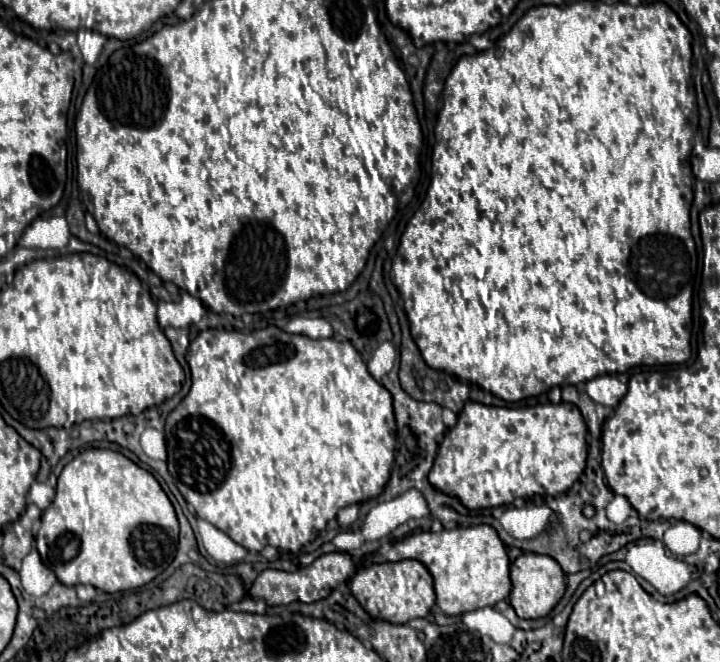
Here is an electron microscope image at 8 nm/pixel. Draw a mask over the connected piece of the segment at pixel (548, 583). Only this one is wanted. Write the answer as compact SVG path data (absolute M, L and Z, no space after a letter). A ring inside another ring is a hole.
M521 554L513 564L511 564L511 606L515 608L519 618L541 618L547 616L555 604L561 600L563 592L565 592L565 572L561 570L561 566L551 558L551 556L543 556L543 554Z

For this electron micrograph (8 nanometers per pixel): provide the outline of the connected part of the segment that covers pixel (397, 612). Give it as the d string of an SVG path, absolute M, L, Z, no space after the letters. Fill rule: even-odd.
M399 560L399 562L381 562L359 566L349 582L349 588L357 602L379 620L387 620L391 624L405 624L413 618L425 618L435 604L433 578L425 564L419 560Z

